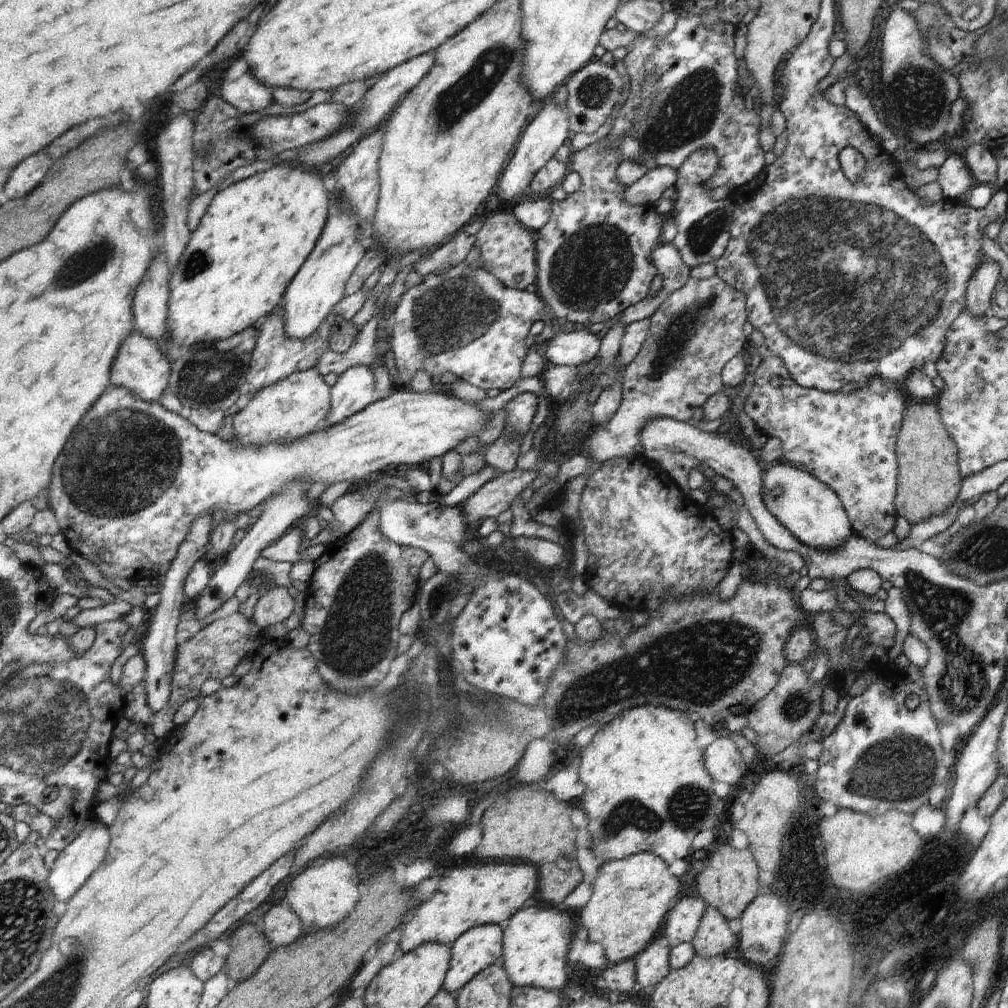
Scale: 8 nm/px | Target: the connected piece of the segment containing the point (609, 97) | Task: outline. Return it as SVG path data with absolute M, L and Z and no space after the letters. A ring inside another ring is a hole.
M597 59L591 60L585 68L581 68L579 72L572 75L569 82L566 84L568 91L567 104L570 110L570 129L572 134L593 134L599 130L609 114L611 107L619 102L619 94L623 90L623 79L626 75L621 76L611 64L602 64Z

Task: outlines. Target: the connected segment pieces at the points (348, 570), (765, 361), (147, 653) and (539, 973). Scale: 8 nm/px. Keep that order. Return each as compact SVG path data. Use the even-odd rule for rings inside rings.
M375 507L353 532L329 544L315 560L317 566L309 582L310 593L305 599L305 616L300 627L310 634L307 647L317 656L321 676L325 676L335 690L361 692L365 688L377 688L375 684L387 678L391 662L397 658L401 638L399 622L418 600L420 572L429 559L431 555L426 550L389 540L382 531L380 512Z
M771 354L759 361L752 375L753 385L742 404L742 411L759 432L779 440L782 456L787 462L801 466L801 469L825 483L837 495L853 534L874 543L891 532L897 516L893 504L897 488L895 443L905 408L905 398L901 396L903 390L885 379L857 382L857 388L848 393L806 389L793 382L781 359ZM773 376L782 379L782 385L773 387L769 383Z
M213 513L210 515L201 515L192 524L192 530L188 538L180 546L177 558L172 562L171 568L167 574L160 580L162 589L160 591L160 602L157 604L155 612L149 613L149 623L146 625L147 634L141 641L141 647L144 650L144 657L148 668L145 680L146 691L148 692L148 703L153 713L158 713L169 704L172 695L172 676L175 670L178 649L181 644L181 636L177 630L179 626L179 616L181 616L181 606L188 600L185 592L185 583L187 577L195 563L201 560L207 552L207 546L211 542L211 526L213 524Z
M547 904L533 905L521 909L504 925L503 962L515 987L539 987L552 991L561 990L567 984L575 922L565 910Z

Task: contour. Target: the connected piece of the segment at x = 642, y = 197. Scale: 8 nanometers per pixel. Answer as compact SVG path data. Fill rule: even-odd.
M664 166L651 169L641 180L632 184L625 191L625 200L631 204L653 205L663 196L667 188L678 182L678 170Z

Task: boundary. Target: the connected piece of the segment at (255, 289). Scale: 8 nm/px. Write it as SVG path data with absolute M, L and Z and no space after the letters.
M295 161L282 162L262 173L229 185L213 197L170 280L167 328L183 349L209 341L224 341L255 327L278 307L292 280L315 250L328 222L330 192L322 178Z

